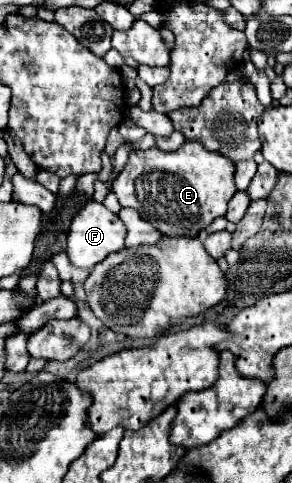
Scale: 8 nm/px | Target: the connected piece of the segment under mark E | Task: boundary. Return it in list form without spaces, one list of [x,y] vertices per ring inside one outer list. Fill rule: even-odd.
[[[186,141],[178,151],[172,151],[172,153],[166,153],[160,149],[132,151],[128,157],[128,163],[120,171],[118,179],[114,181],[112,191],[116,193],[122,207],[136,209],[140,217],[154,223],[162,235],[198,237],[198,233],[204,231],[216,217],[226,215],[226,205],[236,193],[232,177],[234,177],[234,163],[230,159],[224,159],[224,155],[216,151],[208,151],[204,145],[196,141]]]

